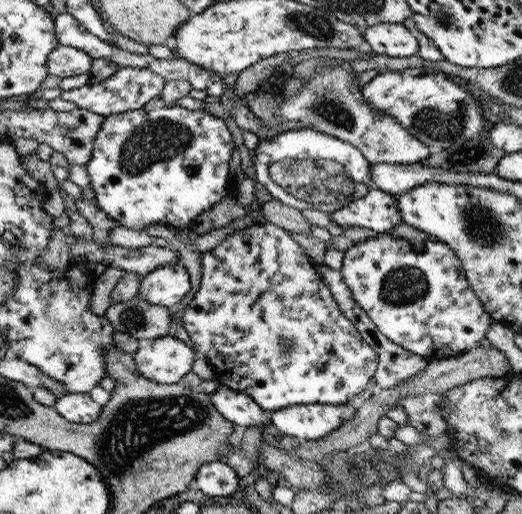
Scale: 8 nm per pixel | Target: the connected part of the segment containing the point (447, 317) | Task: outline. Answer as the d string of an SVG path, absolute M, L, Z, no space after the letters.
M379 233L374 238L365 235L363 241L343 252L340 271L356 302L379 328L380 333L430 361L462 355L476 349L490 330L489 326L495 322L470 288L456 253L443 242L428 239L412 244L405 238L385 233Z

